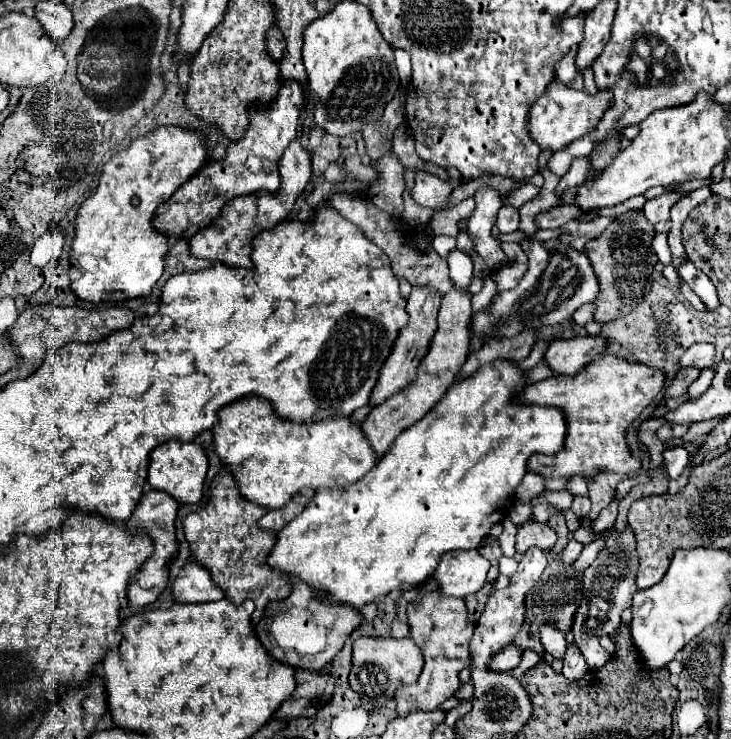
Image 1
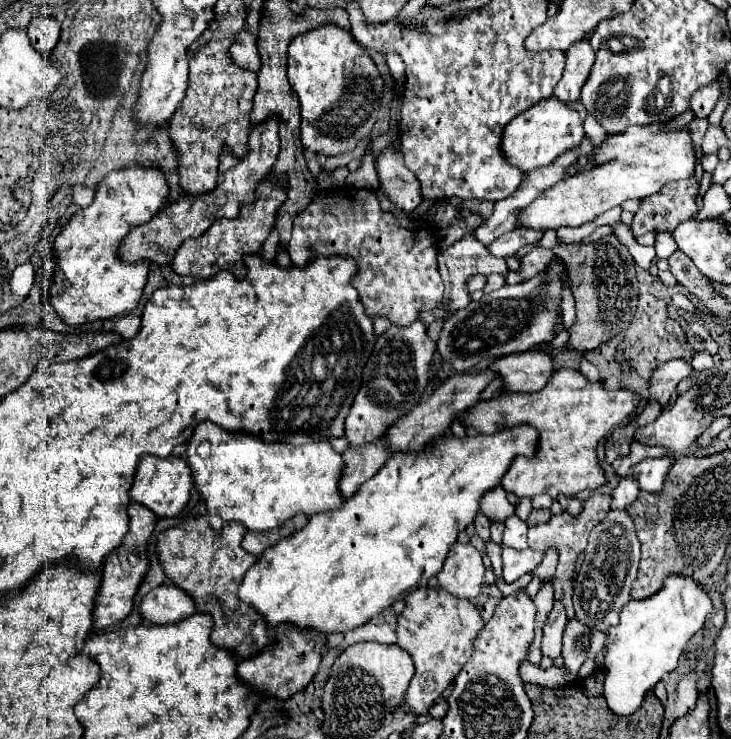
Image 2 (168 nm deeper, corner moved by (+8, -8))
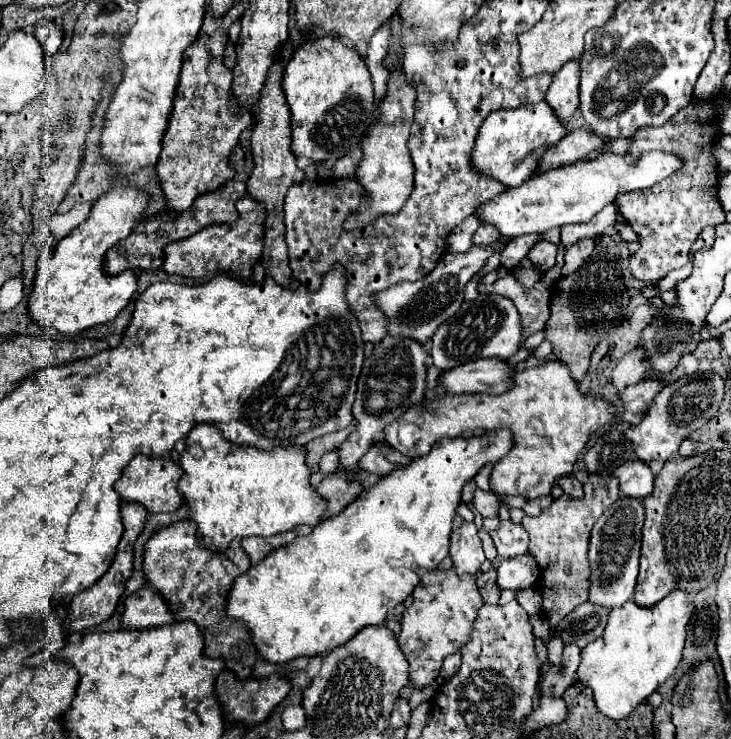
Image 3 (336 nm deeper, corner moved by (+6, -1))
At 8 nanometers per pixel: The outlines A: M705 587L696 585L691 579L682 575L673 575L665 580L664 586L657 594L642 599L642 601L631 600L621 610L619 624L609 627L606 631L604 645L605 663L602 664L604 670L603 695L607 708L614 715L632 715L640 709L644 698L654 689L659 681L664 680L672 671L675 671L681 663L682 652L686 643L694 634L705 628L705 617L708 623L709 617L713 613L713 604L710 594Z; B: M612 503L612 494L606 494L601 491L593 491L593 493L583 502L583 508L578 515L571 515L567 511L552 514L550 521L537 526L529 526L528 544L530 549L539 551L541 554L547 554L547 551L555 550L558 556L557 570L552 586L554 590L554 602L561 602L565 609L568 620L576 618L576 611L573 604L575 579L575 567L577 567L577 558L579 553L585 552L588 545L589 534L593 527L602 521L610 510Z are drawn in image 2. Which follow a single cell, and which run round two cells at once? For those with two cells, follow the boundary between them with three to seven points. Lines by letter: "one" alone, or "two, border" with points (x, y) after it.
A: one
B: one

